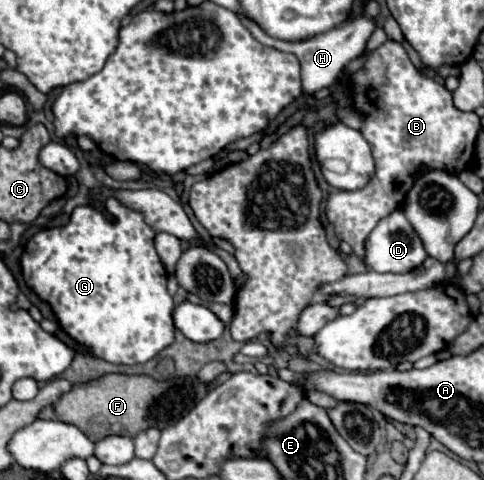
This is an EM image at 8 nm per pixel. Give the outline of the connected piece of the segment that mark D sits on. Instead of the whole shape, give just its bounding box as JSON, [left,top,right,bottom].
[366,208,426,274]

